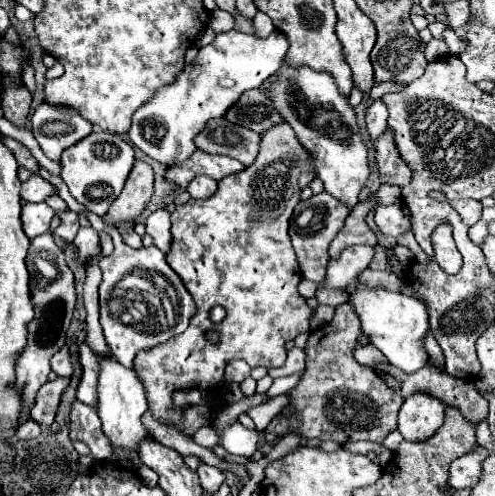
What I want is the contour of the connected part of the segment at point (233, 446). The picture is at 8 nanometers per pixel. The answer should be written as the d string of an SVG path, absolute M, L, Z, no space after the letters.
M233 421L229 427L223 427L219 431L219 445L231 453L231 455L241 455L241 457L251 457L257 449L259 433L255 429L247 429L239 421Z

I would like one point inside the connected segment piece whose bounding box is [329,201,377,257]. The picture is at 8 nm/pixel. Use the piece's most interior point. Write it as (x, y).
(355, 231)

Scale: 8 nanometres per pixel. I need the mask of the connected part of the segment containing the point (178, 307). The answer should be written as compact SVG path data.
M111 231L111 237L115 249L109 257L101 257L99 261L103 271L103 281L99 285L101 327L113 357L123 367L131 369L139 351L157 347L187 329L189 319L195 315L195 301L157 247L133 249L123 243L117 231Z

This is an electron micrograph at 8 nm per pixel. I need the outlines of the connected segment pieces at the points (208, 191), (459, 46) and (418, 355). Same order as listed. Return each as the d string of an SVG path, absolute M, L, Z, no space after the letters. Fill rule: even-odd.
M199 175L199 177L195 177L189 185L187 185L187 193L193 197L193 199L207 199L207 197L211 197L213 193L215 193L215 189L217 189L217 181L213 181L211 177L207 177L207 175Z
M446 28L443 37L449 49L449 55L460 55L466 49L466 43L454 33L453 29Z
M357 283L355 291L349 293L349 303L353 305L361 321L361 331L369 337L371 345L375 345L387 357L391 365L399 367L405 373L415 373L427 363L427 351L423 347L423 339L429 321L421 301L405 297L399 291L389 291L385 287L369 287L365 283Z

